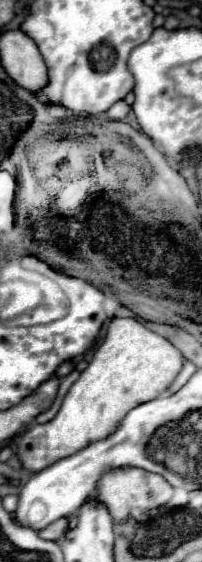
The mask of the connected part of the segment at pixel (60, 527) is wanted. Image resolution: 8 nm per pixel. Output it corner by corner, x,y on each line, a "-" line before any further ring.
60,519
60,521
54,521
52,525
48,525
46,529
38,531
38,535
42,539
46,539
46,541
58,541
66,533
66,529
68,529
68,521
66,519

